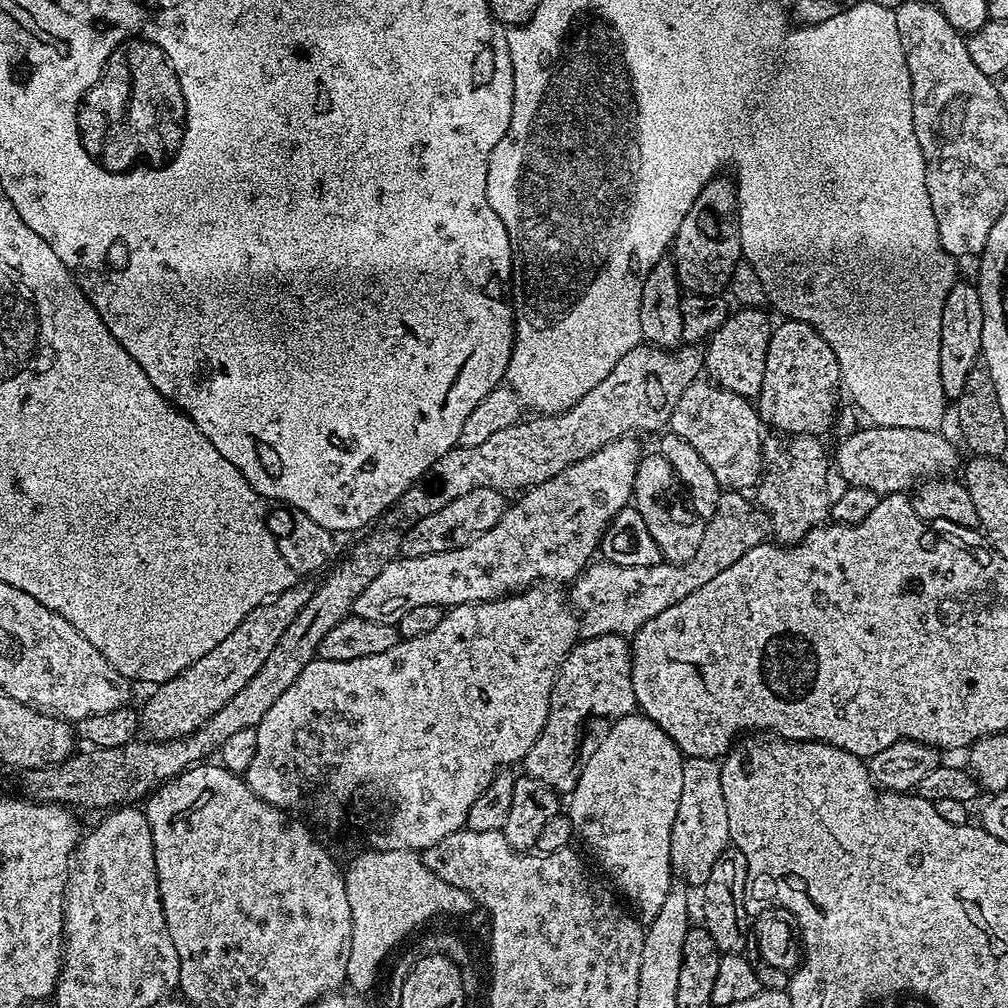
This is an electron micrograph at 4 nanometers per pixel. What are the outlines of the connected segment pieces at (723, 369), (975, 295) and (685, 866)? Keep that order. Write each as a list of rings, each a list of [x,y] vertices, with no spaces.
[[[740,306],[736,310],[733,316],[728,316],[725,320],[723,317],[719,321],[712,341],[706,344],[704,366],[707,375],[721,388],[726,388],[739,396],[755,398],[762,390],[762,378],[766,374],[766,354],[774,324],[773,321],[768,321],[763,307]]]
[[[964,278],[957,279],[952,289],[946,294],[946,302],[942,306],[942,334],[940,335],[940,345],[938,346],[938,372],[942,374],[942,390],[944,399],[954,402],[962,394],[962,386],[966,386],[966,374],[977,367],[982,353],[982,298],[980,289],[975,283],[967,284]]]
[[[687,757],[682,770],[682,794],[671,828],[671,860],[673,869],[696,888],[709,880],[710,870],[729,845],[729,818],[722,796],[721,768],[717,759]]]

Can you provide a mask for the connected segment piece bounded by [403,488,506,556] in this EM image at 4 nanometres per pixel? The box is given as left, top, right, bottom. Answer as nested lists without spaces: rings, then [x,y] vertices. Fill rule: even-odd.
[[[494,488],[470,490],[470,494],[462,494],[462,498],[454,498],[442,510],[434,514],[426,514],[411,525],[412,528],[404,536],[404,552],[414,556],[425,556],[435,552],[445,552],[461,548],[478,538],[486,530],[490,530],[502,518],[506,507],[506,496]]]

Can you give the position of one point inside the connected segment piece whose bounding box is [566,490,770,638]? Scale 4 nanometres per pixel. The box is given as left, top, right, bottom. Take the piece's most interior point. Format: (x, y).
(608, 598)

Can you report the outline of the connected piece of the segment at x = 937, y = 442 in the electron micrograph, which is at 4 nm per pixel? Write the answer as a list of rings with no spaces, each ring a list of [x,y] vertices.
[[[860,426],[856,432],[843,437],[834,450],[834,468],[840,471],[843,483],[848,486],[862,486],[881,494],[904,494],[915,489],[925,478],[933,474],[952,474],[960,456],[956,448],[943,436],[943,431],[931,428],[882,428]]]

